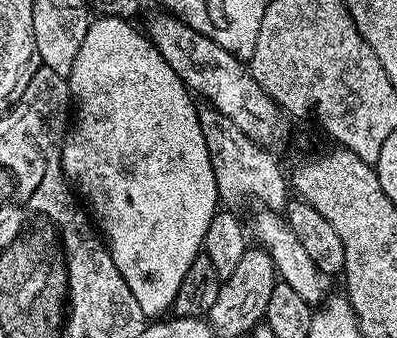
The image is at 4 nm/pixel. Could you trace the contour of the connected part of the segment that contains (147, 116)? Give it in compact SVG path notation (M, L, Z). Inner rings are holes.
M105 16L95 17L91 21L88 32L84 36L84 44L80 44L80 52L76 52L76 64L72 64L72 72L68 76L76 117L62 147L62 167L67 179L76 187L81 201L88 207L120 276L124 276L128 288L132 288L132 296L136 296L136 304L140 304L146 319L158 320L173 307L176 292L180 292L180 284L184 281L184 275L192 265L192 260L196 260L199 254L203 253L202 241L208 232L208 224L212 224L212 216L219 209L220 195L216 176L212 172L212 160L208 156L208 144L204 144L204 132L200 132L199 107L194 106L195 99L147 35L141 29L138 31L134 24L133 21L125 18Z

